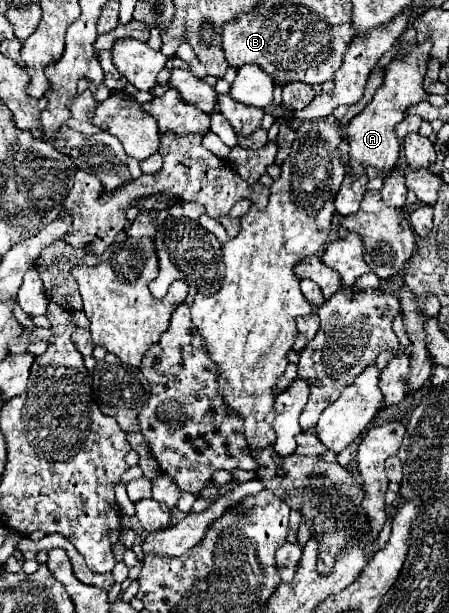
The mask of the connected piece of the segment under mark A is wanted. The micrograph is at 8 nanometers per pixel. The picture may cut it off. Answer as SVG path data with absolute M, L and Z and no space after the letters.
M426 39L422 43L414 43L412 51L408 55L394 57L390 61L388 69L384 71L384 83L376 89L372 101L346 127L348 143L350 143L352 173L366 173L364 165L378 167L380 173L388 173L396 165L400 143L394 133L394 127L404 119L408 107L412 107L420 101L428 101L428 91L424 91L422 79L424 79L428 59L430 59L430 47L432 47L432 41Z

